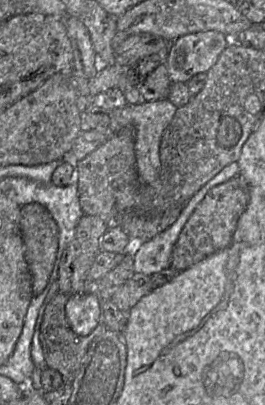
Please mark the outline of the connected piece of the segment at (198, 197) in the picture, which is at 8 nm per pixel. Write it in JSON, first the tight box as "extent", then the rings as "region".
{"extent":[127,164,239,276],"region":[[[239,164],[225,166],[184,206],[177,220],[165,231],[146,242],[129,241],[127,251],[134,254],[134,272],[151,276],[171,266],[172,250],[185,223],[213,187],[239,175]]]}

